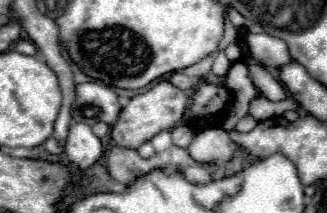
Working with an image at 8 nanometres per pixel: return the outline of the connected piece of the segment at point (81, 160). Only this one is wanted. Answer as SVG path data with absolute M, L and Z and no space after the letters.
M72 124L64 148L70 164L78 166L80 170L86 170L102 156L100 138L92 132L88 124Z

